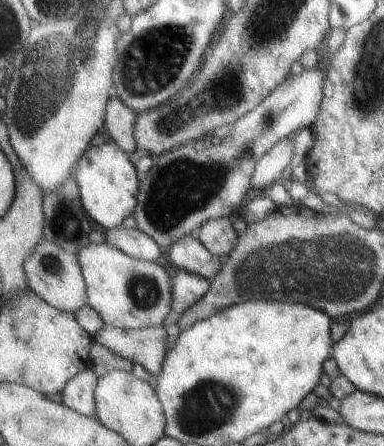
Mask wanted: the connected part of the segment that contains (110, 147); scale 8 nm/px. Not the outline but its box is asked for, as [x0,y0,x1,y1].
[74,137,142,230]

